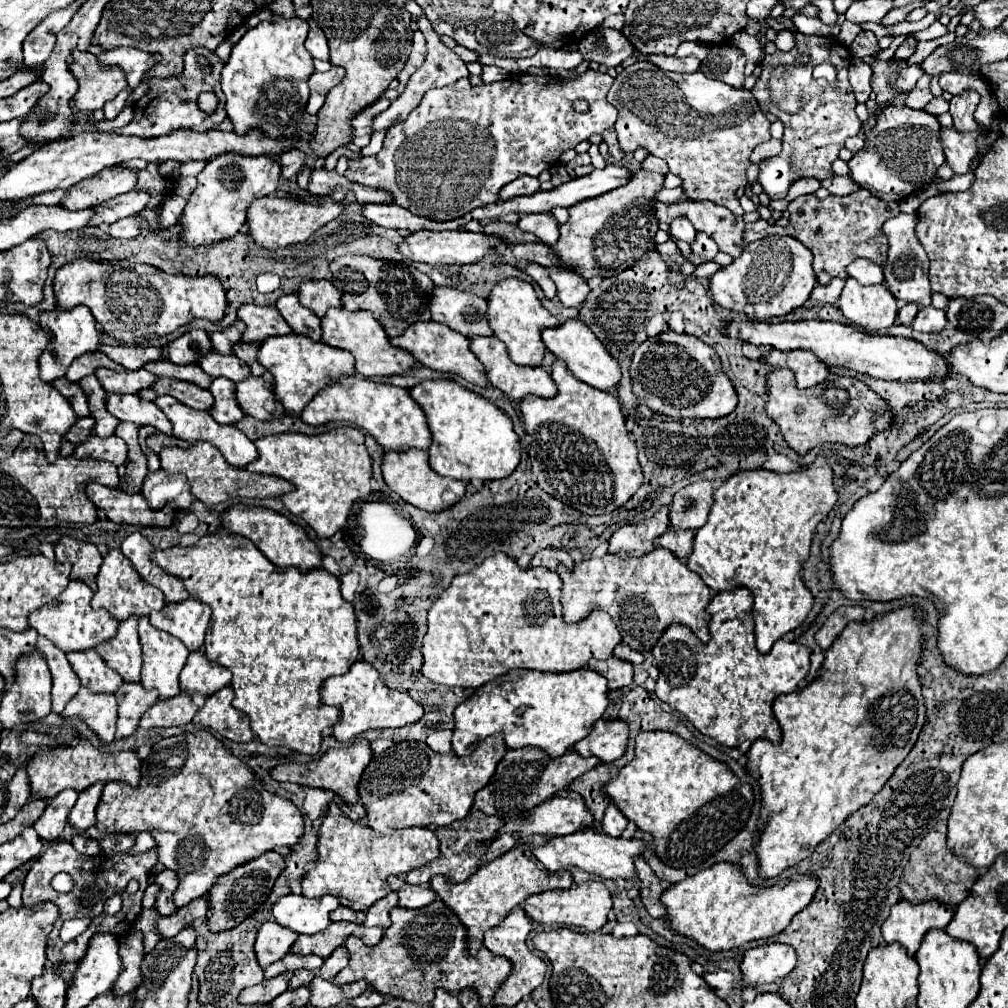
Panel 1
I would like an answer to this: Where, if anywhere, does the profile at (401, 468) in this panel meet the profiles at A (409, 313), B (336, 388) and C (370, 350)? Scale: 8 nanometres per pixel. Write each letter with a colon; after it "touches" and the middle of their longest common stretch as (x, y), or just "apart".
A: apart
B: touches (407, 450)
C: apart

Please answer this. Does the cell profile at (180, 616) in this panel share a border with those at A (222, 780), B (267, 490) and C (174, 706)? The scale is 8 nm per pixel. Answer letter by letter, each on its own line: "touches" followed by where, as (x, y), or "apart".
A: apart
B: apart
C: apart

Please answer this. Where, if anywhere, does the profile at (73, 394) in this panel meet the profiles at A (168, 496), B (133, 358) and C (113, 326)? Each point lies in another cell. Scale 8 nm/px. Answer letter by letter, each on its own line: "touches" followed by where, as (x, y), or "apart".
A: apart
B: apart
C: apart

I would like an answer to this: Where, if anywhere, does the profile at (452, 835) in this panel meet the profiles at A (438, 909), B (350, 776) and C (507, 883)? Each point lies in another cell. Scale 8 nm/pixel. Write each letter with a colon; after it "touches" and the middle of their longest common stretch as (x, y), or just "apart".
A: apart
B: apart
C: touches (451, 882)

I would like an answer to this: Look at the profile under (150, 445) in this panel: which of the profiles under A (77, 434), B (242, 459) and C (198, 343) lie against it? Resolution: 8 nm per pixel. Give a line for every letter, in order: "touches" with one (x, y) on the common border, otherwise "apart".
A: apart
B: touches (182, 439)
C: apart

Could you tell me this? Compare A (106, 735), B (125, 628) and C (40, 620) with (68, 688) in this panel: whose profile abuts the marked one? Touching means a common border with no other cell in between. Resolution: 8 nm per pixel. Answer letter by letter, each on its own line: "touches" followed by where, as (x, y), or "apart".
A: touches (70, 699)
B: apart
C: touches (53, 643)

